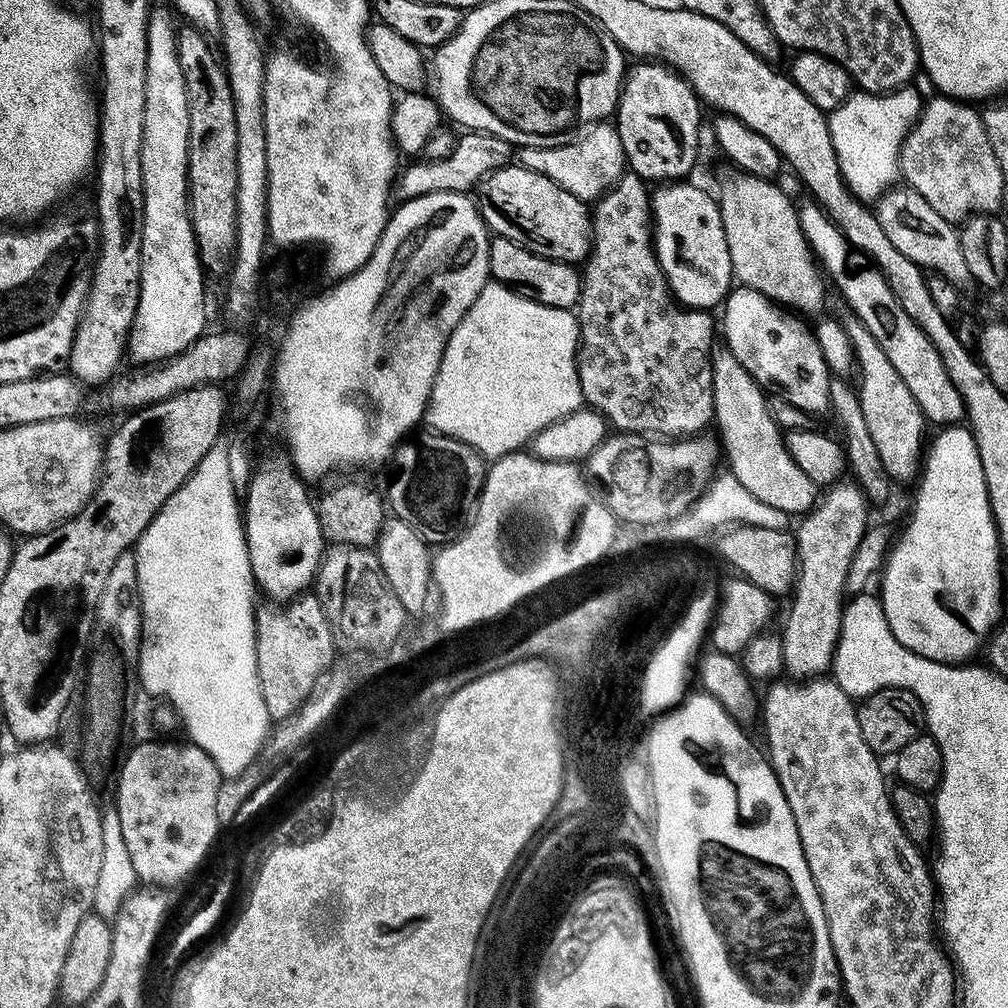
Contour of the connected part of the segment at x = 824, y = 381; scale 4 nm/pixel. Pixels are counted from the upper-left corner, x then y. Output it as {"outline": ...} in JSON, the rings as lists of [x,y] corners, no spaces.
{"outline":[[[733,287],[722,305],[727,349],[761,386],[775,390],[795,408],[815,414],[829,407],[830,371],[813,329],[803,324],[799,315],[785,310],[758,290]]]}

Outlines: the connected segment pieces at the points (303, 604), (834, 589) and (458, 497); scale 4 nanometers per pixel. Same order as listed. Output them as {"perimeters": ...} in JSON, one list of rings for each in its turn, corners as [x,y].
{"perimeters":[[[[301,594],[295,600],[268,602],[265,605],[265,608],[263,605],[256,610],[256,665],[269,717],[281,722],[294,715],[304,700],[318,688],[325,675],[324,668],[333,667],[331,664],[336,656],[338,637],[328,621],[323,599],[315,594]]],[[[837,482],[827,489],[828,492],[819,497],[818,503],[803,517],[800,529],[795,529],[796,582],[791,593],[792,605],[788,608],[788,617],[782,629],[784,662],[787,675],[792,678],[823,677],[831,669],[836,654],[836,644],[840,641],[840,627],[844,618],[846,589],[848,587],[848,571],[850,562],[858,550],[858,542],[862,542],[864,533],[870,527],[868,514],[870,505],[864,490],[855,482]]],[[[427,435],[417,444],[404,442],[395,449],[396,473],[386,490],[386,504],[391,515],[408,523],[425,544],[443,546],[460,539],[467,529],[484,488],[486,460],[453,436]]]]}

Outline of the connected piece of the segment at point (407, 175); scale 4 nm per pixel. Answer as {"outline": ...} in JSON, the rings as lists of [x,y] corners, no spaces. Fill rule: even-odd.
{"outline":[[[475,130],[457,139],[453,146],[453,153],[440,160],[420,158],[417,164],[399,173],[394,184],[394,196],[397,201],[413,200],[426,194],[435,192],[463,192],[471,193],[481,182],[488,179],[493,172],[508,167],[514,160],[514,148],[501,136],[492,136],[489,132]],[[420,160],[420,161],[418,161]],[[472,188],[472,189],[471,189]]]}

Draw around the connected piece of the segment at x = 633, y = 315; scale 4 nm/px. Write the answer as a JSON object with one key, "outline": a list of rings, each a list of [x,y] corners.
{"outline":[[[631,170],[625,171],[620,181],[608,189],[599,200],[595,201],[592,213],[592,251],[582,265],[582,283],[578,305],[578,323],[580,326],[580,343],[578,345],[578,367],[580,370],[580,390],[587,407],[600,413],[617,433],[632,433],[645,438],[679,438],[691,437],[703,433],[704,428],[713,423],[712,407],[712,320],[707,311],[681,306],[674,299],[668,280],[660,268],[656,257],[654,243],[654,217],[652,215],[652,198],[646,181]]]}

